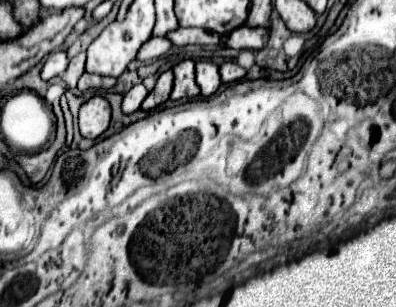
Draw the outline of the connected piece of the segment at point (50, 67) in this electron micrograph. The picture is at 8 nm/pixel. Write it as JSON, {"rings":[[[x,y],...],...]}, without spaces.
{"rings":[[[52,52],[46,62],[44,62],[44,68],[42,68],[42,80],[44,82],[50,82],[52,78],[56,76],[62,76],[64,70],[68,66],[68,58],[64,52]]]}

